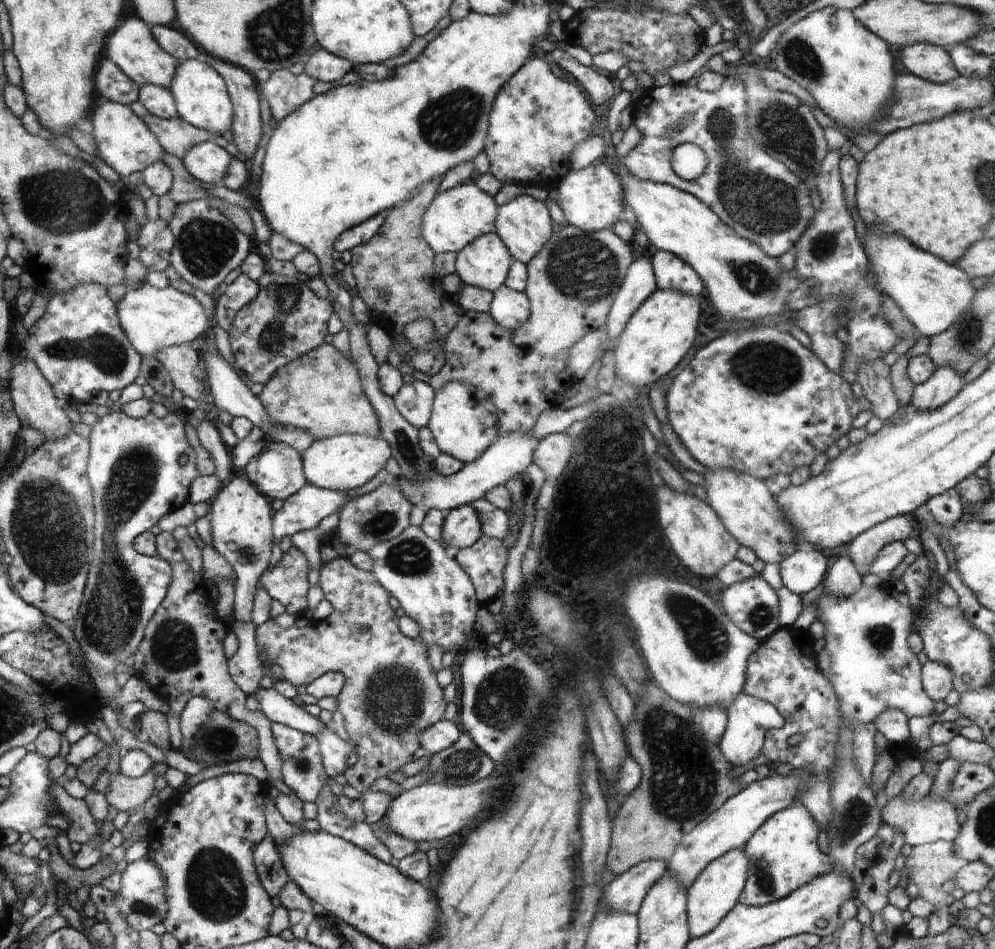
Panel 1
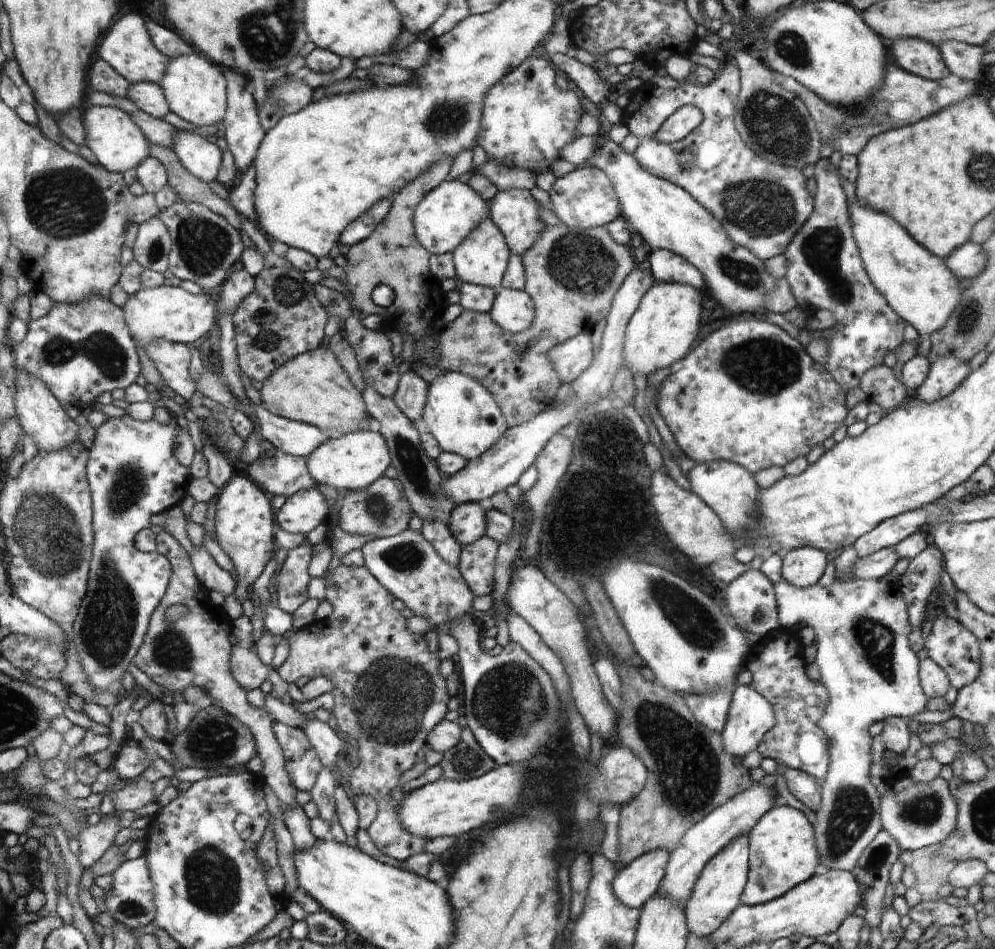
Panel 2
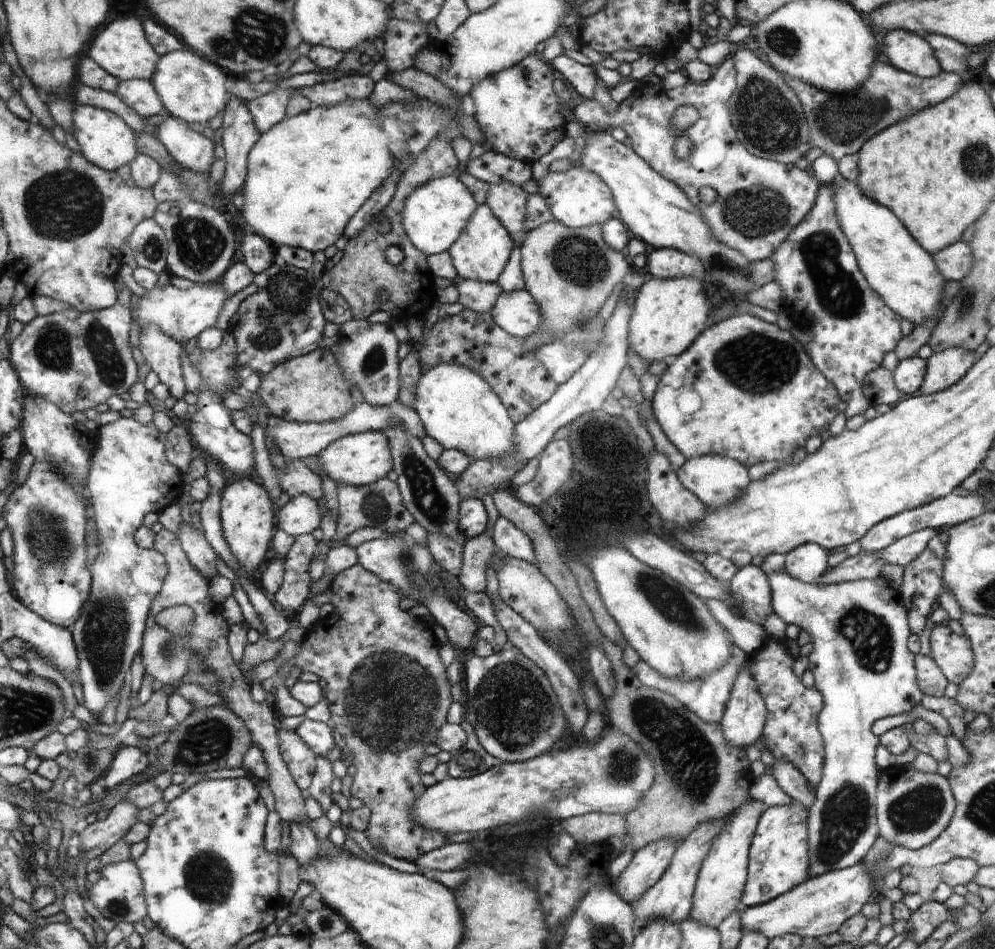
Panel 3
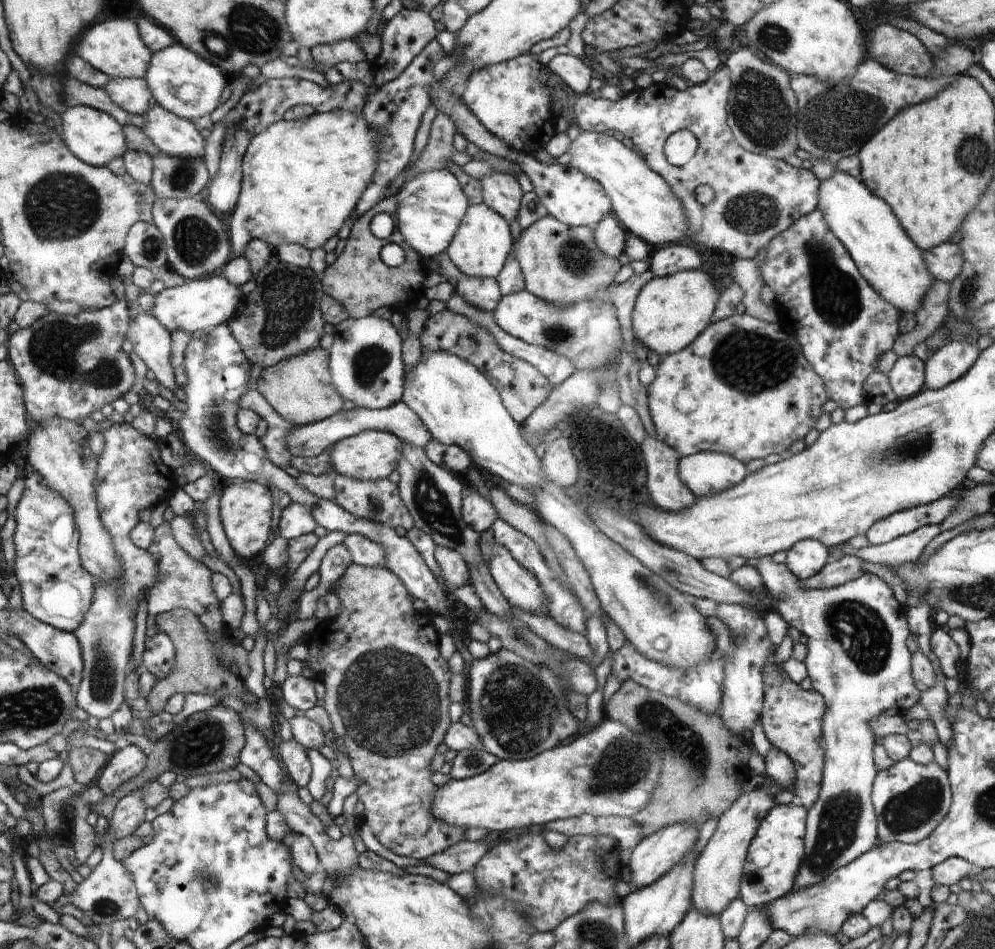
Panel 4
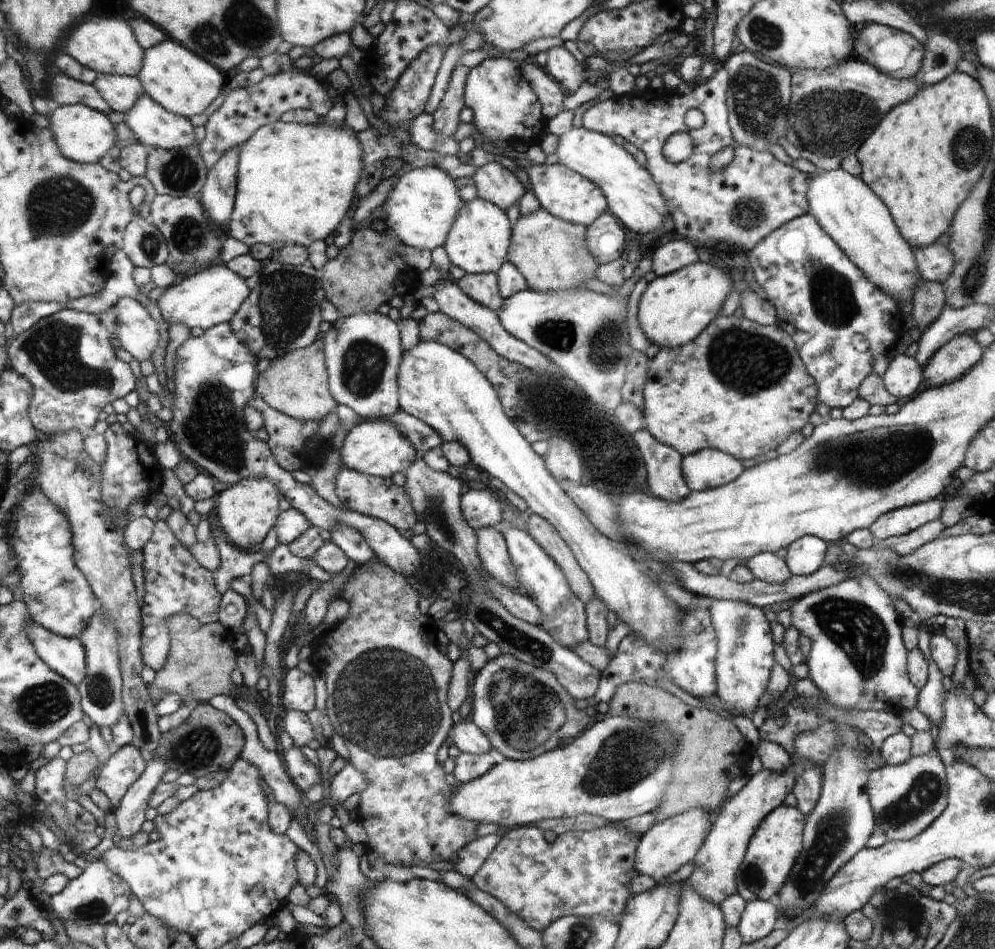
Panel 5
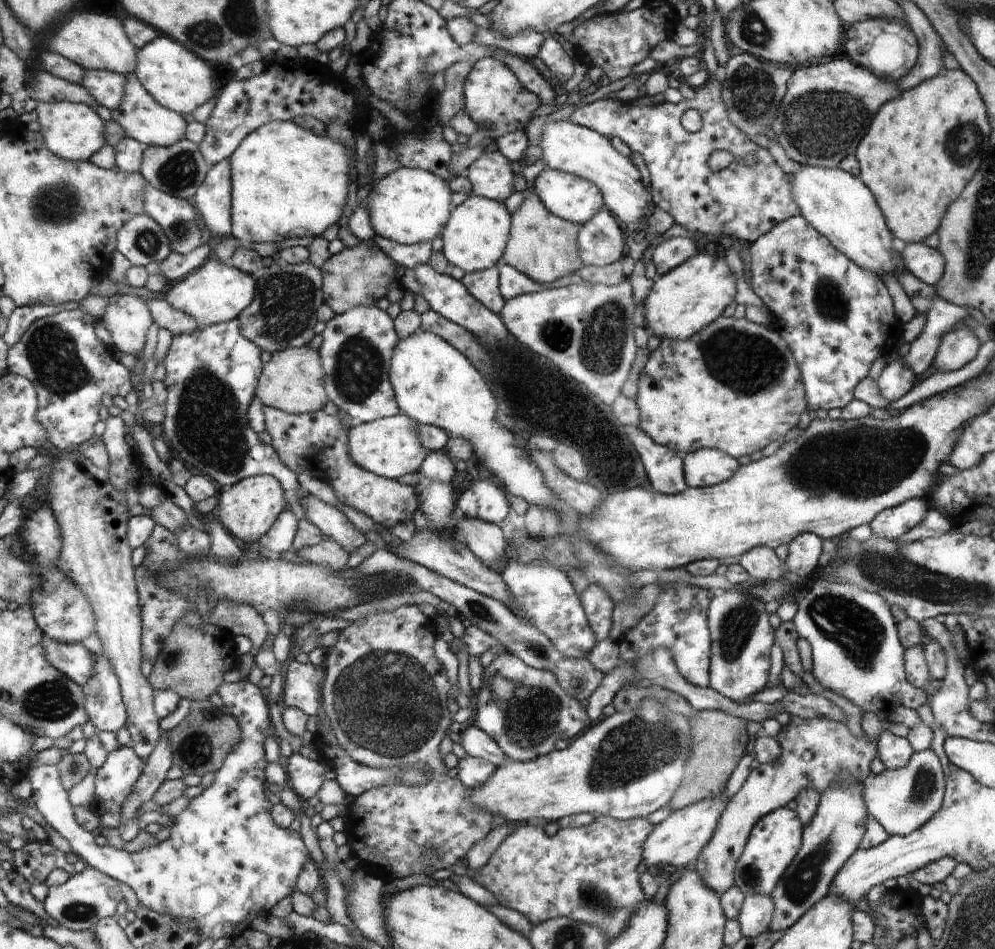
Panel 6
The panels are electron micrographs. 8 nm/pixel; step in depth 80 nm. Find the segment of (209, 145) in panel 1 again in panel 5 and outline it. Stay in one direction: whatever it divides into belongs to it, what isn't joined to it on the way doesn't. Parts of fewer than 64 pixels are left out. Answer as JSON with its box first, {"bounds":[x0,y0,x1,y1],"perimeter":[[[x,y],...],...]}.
{"bounds":[124,94,199,150],"perimeter":[[[146,94],[124,114],[142,145],[164,150],[199,146],[190,118],[171,113]]]}

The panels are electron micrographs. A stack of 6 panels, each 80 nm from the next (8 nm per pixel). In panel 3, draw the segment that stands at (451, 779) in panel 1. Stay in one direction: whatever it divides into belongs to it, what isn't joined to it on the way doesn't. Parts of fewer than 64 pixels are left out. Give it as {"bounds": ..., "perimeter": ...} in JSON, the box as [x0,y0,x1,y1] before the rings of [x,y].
{"bounds":[448,720,500,777],"perimeter":[[[462,720],[459,726],[462,726],[468,732],[468,740],[460,750],[451,753],[452,758],[448,762],[448,777],[472,777],[485,772],[488,768],[492,768],[500,762],[482,749],[468,720]]]}

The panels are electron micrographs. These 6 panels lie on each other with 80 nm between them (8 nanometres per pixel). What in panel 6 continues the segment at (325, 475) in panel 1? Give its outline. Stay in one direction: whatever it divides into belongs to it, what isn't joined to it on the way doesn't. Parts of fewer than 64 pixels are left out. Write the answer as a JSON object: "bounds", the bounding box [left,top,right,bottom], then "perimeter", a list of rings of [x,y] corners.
{"bounds":[347,413,429,480],"perimeter":[[[402,413],[376,419],[372,423],[355,423],[347,430],[349,455],[360,468],[387,479],[396,480],[404,474],[417,472],[429,454],[417,435],[417,424]]]}

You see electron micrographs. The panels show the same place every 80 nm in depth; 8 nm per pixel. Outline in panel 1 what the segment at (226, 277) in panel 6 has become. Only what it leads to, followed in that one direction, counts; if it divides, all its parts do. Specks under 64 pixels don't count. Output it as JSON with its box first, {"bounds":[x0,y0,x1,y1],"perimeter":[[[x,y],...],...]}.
{"bounds":[116,284,210,358],"perimeter":[[[148,284],[128,288],[116,307],[121,327],[130,344],[146,358],[156,358],[163,348],[172,345],[188,345],[194,338],[202,336],[210,323],[194,296],[182,293],[170,285],[163,289]]]}

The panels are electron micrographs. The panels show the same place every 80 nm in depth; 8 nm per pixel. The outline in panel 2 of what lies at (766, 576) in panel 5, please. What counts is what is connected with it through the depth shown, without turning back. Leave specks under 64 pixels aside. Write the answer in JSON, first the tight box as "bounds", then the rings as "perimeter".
{"bounds":[773,577,929,873],"perimeter":[[[782,577],[776,584],[773,584],[779,625],[789,628],[792,625],[805,624],[805,626],[811,627],[816,633],[814,642],[818,646],[818,652],[816,652],[814,663],[818,665],[820,670],[820,680],[818,680],[818,682],[826,688],[826,692],[828,692],[828,696],[830,696],[830,702],[828,702],[828,706],[826,706],[824,716],[822,716],[821,720],[818,720],[818,728],[822,728],[822,732],[825,732],[826,738],[828,738],[830,763],[829,772],[826,772],[825,779],[821,781],[822,794],[820,794],[820,806],[816,808],[816,822],[812,824],[814,844],[816,844],[816,852],[818,852],[818,856],[820,856],[816,873],[826,873],[827,871],[835,869],[847,872],[854,871],[854,868],[857,867],[857,864],[861,860],[862,852],[877,839],[878,832],[882,830],[882,828],[880,828],[881,816],[878,816],[878,794],[876,794],[876,788],[872,786],[872,782],[870,782],[870,778],[868,778],[868,770],[870,770],[870,742],[872,742],[872,738],[870,738],[870,734],[868,734],[868,726],[874,724],[874,722],[882,721],[882,718],[912,718],[915,714],[920,714],[927,710],[926,704],[929,698],[921,687],[920,660],[916,656],[916,653],[913,652],[911,645],[911,635],[914,628],[910,625],[906,600],[904,600],[904,596],[900,594],[900,590],[894,588],[895,583],[896,582],[892,582],[892,584],[890,584],[890,582],[881,582],[881,580],[879,582],[877,579],[853,579],[846,580],[846,582],[844,582],[844,580],[837,580],[827,588],[820,586],[818,583],[815,586],[798,588],[798,586],[790,584],[788,580],[784,580]]]}

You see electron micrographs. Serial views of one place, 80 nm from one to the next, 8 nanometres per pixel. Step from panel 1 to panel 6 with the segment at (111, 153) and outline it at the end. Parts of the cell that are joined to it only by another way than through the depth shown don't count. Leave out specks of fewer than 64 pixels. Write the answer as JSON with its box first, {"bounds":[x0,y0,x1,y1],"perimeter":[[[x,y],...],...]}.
{"bounds":[37,101,106,161],"perimeter":[[[68,101],[40,102],[37,112],[45,143],[59,157],[71,161],[88,161],[92,154],[96,154],[106,144],[104,138],[105,120],[90,105]]]}

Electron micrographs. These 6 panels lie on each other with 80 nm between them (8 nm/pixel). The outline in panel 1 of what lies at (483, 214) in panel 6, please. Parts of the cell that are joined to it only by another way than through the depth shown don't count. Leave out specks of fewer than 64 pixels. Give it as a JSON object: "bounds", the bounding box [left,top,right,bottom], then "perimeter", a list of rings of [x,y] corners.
{"bounds":[455,232,513,291],"perimeter":[[[488,232],[456,253],[455,272],[462,284],[499,291],[509,277],[513,256],[496,232]]]}

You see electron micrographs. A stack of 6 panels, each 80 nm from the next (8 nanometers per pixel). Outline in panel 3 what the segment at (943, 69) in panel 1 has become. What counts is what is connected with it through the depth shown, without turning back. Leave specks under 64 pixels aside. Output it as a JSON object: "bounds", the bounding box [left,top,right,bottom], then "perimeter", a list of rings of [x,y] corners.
{"bounds":[880,30,942,77],"perimeter":[[[886,30],[880,47],[883,59],[906,73],[918,77],[936,77],[942,69],[934,50],[920,35],[908,30]]]}

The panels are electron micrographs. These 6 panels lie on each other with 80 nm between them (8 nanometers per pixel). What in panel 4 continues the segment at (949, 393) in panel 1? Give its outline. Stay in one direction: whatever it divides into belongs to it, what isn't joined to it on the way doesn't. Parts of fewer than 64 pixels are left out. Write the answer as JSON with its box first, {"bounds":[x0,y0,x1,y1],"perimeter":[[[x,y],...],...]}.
{"bounds":[925,341,979,390],"perimeter":[[[948,341],[943,347],[934,349],[925,362],[926,388],[932,390],[943,389],[947,384],[961,379],[968,374],[979,355],[977,345],[967,341]]]}

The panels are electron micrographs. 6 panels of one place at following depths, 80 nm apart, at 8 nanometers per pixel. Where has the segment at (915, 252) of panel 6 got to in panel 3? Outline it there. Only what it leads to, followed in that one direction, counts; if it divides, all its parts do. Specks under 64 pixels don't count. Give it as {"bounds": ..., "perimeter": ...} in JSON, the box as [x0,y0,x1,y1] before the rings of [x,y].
{"bounds":[932,241,973,281],"perimeter":[[[963,241],[950,244],[950,247],[942,248],[941,252],[932,256],[946,281],[963,280],[973,268],[973,252],[969,244]]]}

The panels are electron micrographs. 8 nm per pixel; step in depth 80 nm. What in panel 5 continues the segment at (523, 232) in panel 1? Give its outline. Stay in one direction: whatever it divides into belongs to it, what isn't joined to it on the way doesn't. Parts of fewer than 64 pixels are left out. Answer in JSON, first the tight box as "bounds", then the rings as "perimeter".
{"bounds":[472,162,524,212],"perimeter":[[[498,162],[475,168],[474,172],[472,178],[478,198],[498,205],[504,212],[512,204],[516,206],[516,202],[524,196],[524,186],[518,182],[518,178]]]}

